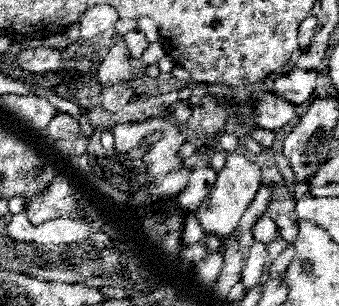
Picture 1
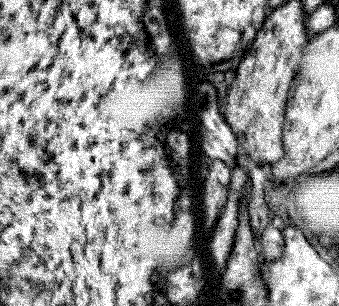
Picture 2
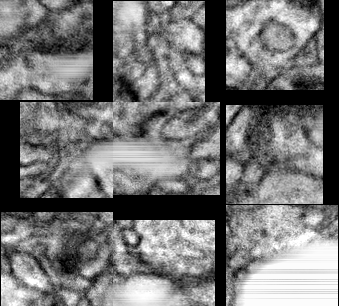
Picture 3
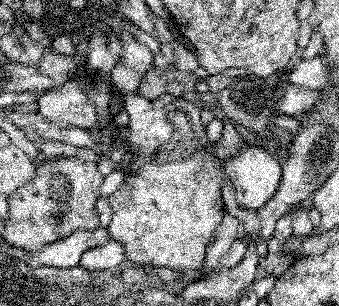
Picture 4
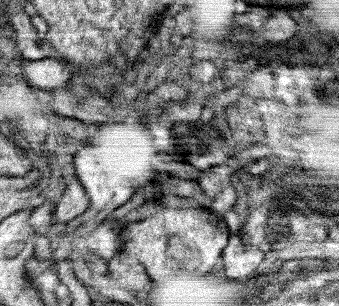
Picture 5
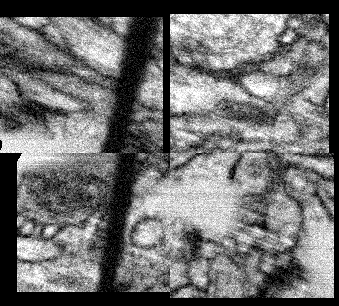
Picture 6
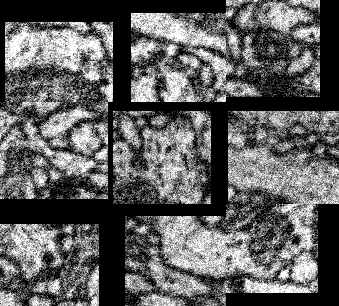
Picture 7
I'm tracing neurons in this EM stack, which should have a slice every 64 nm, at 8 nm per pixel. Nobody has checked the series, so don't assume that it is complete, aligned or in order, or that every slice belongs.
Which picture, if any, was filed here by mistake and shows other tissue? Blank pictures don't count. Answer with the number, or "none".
2

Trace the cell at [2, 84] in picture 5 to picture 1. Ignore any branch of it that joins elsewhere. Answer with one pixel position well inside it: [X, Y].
[310, 146]

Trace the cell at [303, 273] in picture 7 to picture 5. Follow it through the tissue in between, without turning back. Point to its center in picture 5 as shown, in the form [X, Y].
[241, 259]

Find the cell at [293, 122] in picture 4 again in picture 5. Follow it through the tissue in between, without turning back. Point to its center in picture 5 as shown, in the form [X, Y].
[76, 130]

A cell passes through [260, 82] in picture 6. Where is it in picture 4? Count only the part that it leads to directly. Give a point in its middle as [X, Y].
[313, 73]

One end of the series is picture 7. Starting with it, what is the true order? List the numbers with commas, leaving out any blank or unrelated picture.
7, 6, 3, 5, 1, 4

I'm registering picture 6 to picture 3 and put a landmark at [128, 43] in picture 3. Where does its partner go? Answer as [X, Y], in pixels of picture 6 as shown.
[284, 233]

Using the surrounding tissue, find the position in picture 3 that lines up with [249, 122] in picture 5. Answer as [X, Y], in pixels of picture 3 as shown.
[250, 224]

